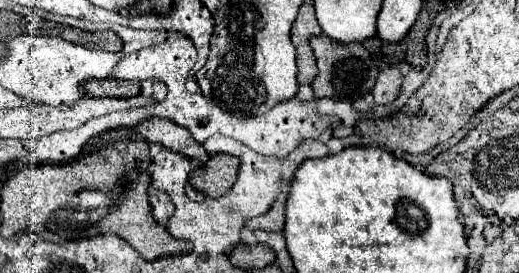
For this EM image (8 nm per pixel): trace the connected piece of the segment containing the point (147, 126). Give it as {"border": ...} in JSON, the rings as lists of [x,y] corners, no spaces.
{"border":[[[147,118],[139,122],[137,130],[147,142],[161,142],[169,150],[177,150],[189,158],[197,158],[201,164],[209,160],[209,154],[203,148],[203,144],[199,144],[187,128],[177,126],[175,122],[161,118]]]}

